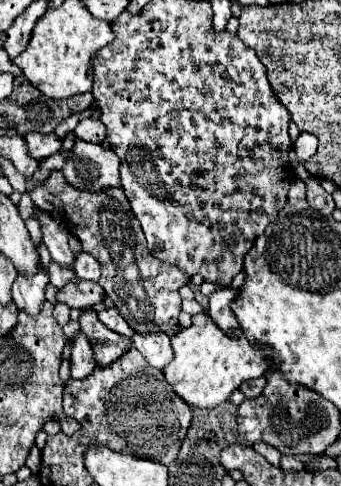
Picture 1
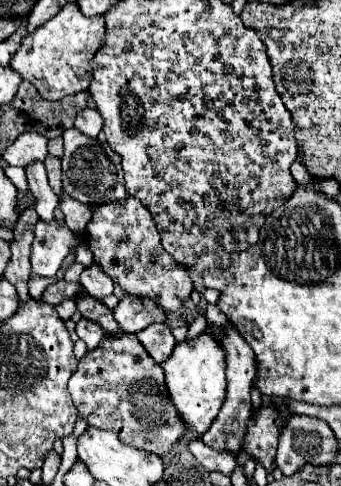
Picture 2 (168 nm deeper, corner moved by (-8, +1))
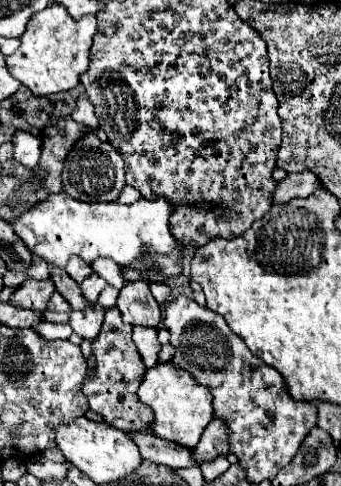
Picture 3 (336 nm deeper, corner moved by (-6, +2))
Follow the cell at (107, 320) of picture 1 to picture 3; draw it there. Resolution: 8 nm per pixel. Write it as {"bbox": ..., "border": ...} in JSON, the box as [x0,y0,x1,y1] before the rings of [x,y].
{"bbox":[118,281,162,327],"border":[[[146,281],[126,283],[118,295],[118,309],[122,313],[122,321],[128,325],[158,327],[162,321],[160,305],[154,301]]]}

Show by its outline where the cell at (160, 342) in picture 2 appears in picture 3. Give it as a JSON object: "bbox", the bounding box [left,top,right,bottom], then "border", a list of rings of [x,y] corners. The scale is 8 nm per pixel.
{"bbox":[132,327,162,367],"border":[[[134,327],[132,339],[144,359],[146,367],[152,367],[158,363],[158,353],[162,349],[160,341],[158,341],[158,329],[154,327]]]}

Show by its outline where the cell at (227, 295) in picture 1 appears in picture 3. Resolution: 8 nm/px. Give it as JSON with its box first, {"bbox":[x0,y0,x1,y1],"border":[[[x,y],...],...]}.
{"bbox":[194,417,230,463],"border":[[[214,417],[208,423],[208,427],[204,429],[202,439],[196,445],[196,449],[194,449],[194,455],[196,455],[198,463],[208,461],[208,459],[212,461],[218,455],[228,455],[230,453],[230,449],[228,449],[228,435],[230,435],[228,425],[222,419]]]}

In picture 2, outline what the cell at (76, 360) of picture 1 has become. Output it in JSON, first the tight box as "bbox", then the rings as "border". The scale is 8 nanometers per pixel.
{"bbox":[76,318,104,350],"border":[[[82,318],[82,320],[76,324],[76,334],[80,336],[80,340],[86,342],[88,350],[94,350],[94,348],[100,344],[100,340],[104,338],[104,330],[102,330],[96,322],[86,320],[86,318]]]}

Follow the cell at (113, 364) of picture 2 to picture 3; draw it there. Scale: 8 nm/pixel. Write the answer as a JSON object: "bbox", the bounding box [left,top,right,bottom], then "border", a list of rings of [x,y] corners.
{"bbox":[82,307,154,433],"border":[[[114,307],[106,311],[100,331],[102,333],[92,341],[94,363],[88,363],[88,375],[82,383],[82,393],[88,399],[88,407],[98,415],[102,415],[104,421],[116,429],[122,429],[126,433],[148,431],[154,421],[154,413],[136,395],[138,385],[144,381],[146,365],[142,357],[138,357],[138,349],[134,349],[134,341],[130,341],[132,327],[122,323],[120,313]]]}

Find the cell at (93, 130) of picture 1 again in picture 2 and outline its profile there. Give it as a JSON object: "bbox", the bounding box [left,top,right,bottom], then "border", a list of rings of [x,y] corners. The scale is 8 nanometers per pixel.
{"bbox":[74,108,102,138],"border":[[[86,108],[86,110],[82,110],[82,112],[76,116],[74,126],[76,126],[82,134],[96,138],[98,132],[102,130],[102,118],[100,118],[100,114],[98,114],[96,108]]]}

